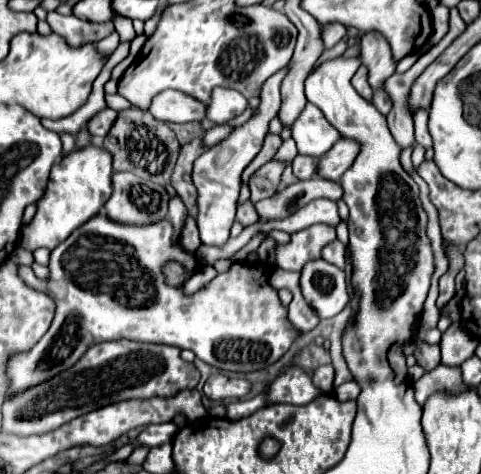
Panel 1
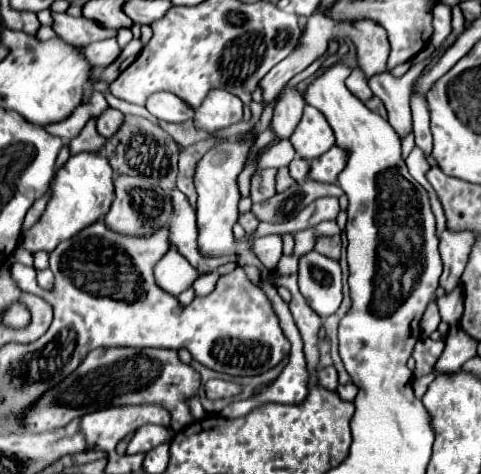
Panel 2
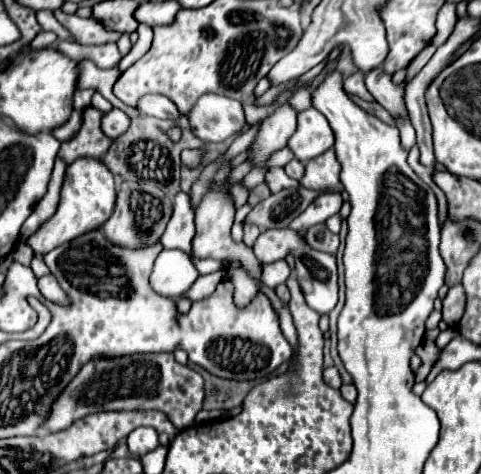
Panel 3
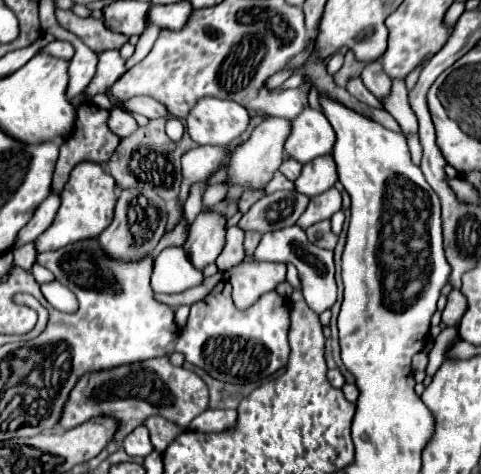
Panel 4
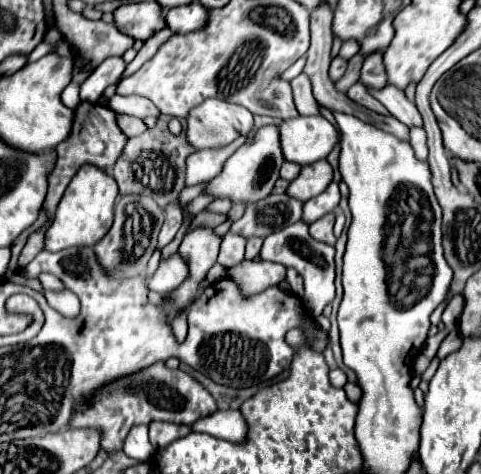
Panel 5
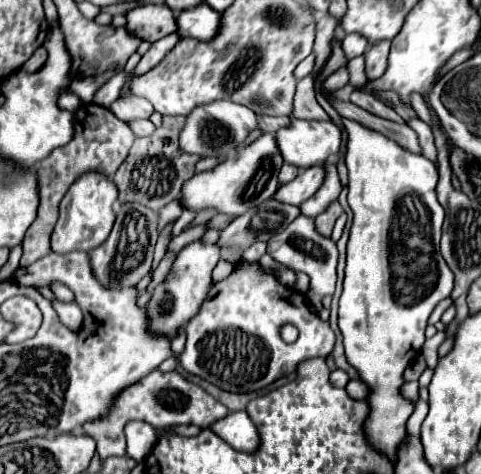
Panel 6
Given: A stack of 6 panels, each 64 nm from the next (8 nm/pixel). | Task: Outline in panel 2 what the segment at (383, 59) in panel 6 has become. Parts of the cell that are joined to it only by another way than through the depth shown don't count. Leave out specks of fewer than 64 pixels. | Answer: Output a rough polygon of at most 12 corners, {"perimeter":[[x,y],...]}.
{"perimeter":[[428,60],[400,78],[368,78],[386,106],[388,122],[404,138],[412,130],[410,88]]}

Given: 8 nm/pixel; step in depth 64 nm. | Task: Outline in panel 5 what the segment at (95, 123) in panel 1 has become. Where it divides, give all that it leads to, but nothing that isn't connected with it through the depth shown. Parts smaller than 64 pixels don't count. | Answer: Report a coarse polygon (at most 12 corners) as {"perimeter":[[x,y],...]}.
{"perimeter":[[122,116],[118,124],[126,136],[140,136],[148,126],[140,118]]}

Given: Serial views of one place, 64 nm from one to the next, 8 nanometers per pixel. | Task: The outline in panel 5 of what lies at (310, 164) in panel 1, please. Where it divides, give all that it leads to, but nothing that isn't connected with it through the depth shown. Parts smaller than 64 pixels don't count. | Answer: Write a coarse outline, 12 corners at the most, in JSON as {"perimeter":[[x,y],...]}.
{"perimeter":[[284,162],[280,178],[292,182],[300,174],[298,164]]}

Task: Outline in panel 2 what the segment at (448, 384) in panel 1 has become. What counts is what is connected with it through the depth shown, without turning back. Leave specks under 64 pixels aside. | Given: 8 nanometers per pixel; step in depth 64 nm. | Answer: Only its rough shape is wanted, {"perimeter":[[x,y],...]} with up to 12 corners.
{"perimeter":[[434,372],[414,380],[414,394],[422,398],[434,378]]}

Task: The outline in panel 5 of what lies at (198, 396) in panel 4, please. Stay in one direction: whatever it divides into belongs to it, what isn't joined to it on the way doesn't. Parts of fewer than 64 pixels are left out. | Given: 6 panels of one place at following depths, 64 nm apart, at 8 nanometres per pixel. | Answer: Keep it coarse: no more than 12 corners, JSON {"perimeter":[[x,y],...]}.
{"perimeter":[[158,362],[102,388],[70,428],[118,452],[134,424],[192,426],[212,394]]}

